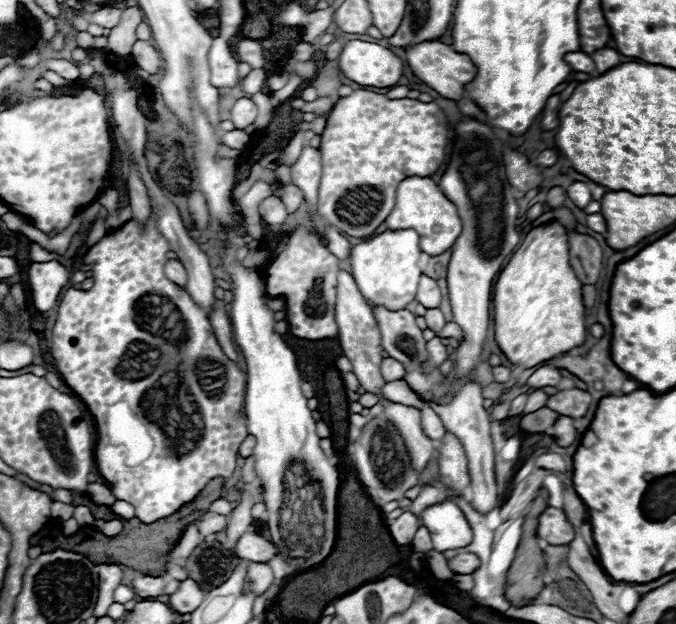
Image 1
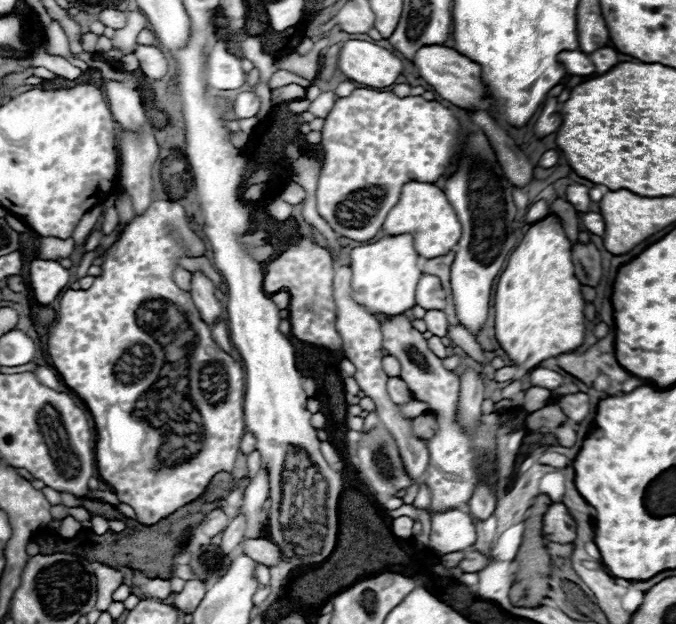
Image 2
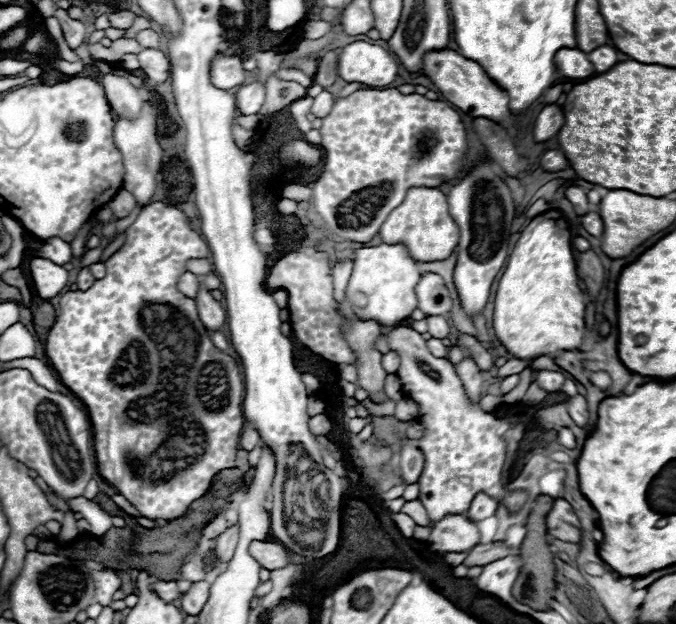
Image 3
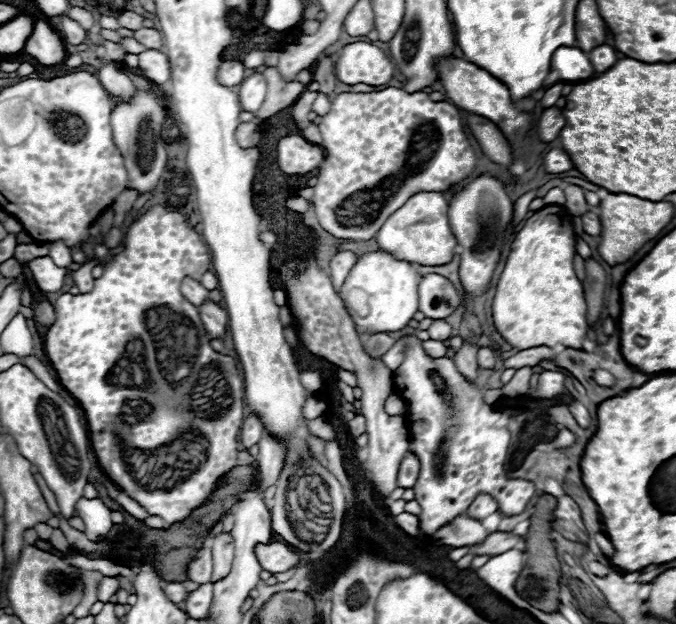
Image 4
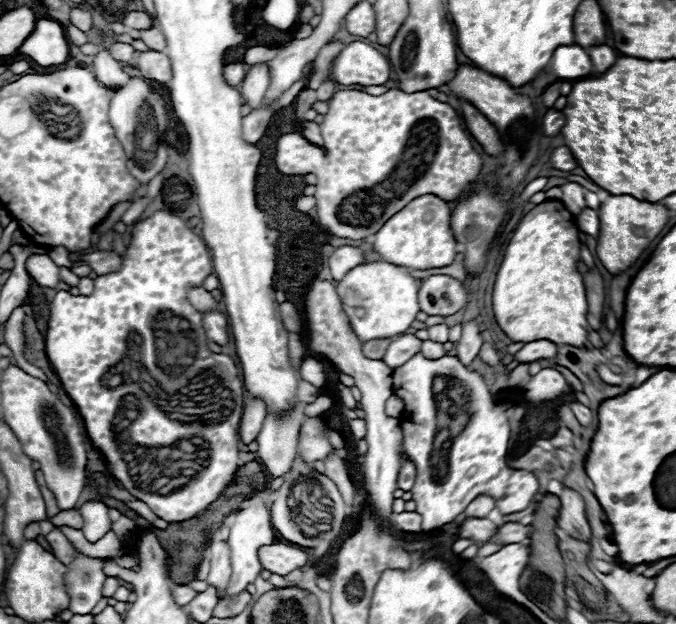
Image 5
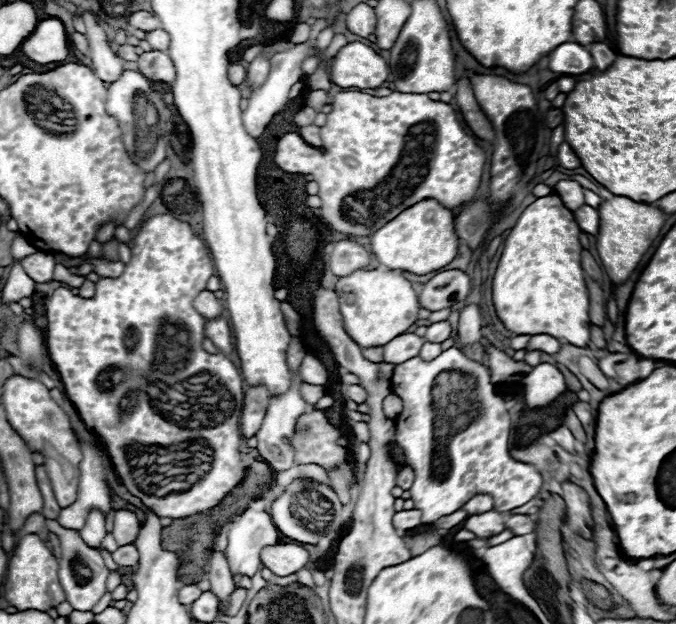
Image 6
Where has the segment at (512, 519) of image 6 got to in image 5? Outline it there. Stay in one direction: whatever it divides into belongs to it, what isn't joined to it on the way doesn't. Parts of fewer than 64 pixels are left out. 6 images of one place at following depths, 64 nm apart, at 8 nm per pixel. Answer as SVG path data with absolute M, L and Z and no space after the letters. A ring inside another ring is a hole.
M506 522L500 526L494 540L500 540L502 544L522 542L526 536L530 536L530 532L532 532L532 526L522 526L520 522Z

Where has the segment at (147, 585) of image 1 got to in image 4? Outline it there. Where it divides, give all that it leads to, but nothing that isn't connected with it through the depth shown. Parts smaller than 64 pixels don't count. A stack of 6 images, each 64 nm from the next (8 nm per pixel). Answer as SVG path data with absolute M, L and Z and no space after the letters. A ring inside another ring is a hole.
M170 582L166 588L164 588L166 596L174 602L174 604L180 604L180 602L186 602L186 598L190 596L190 592L184 588L184 584L180 582Z

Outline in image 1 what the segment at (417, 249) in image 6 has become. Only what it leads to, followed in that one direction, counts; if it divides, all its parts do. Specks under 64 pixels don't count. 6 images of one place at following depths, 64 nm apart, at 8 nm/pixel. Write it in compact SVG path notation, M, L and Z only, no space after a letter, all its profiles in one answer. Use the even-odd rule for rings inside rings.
M406 178L398 184L396 204L386 218L388 230L416 230L420 236L420 250L436 256L454 246L456 238L462 232L462 220L456 212L456 206L444 196L432 178Z

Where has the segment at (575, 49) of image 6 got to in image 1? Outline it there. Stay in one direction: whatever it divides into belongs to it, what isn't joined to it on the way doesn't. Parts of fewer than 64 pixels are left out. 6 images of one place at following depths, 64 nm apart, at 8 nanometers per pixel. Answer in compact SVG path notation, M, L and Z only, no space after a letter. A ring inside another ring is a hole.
M576 52L576 54L566 54L564 62L568 62L568 66L574 72L592 72L594 70L594 60L584 54L584 52Z

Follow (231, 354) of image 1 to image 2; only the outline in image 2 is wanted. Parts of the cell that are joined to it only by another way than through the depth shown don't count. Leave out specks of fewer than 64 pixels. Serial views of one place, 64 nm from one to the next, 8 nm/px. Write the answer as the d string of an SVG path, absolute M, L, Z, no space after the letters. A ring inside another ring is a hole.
M220 320L212 326L212 338L214 342L228 354L232 354L232 342L230 342L230 332L228 332L228 326L226 326L226 320Z

